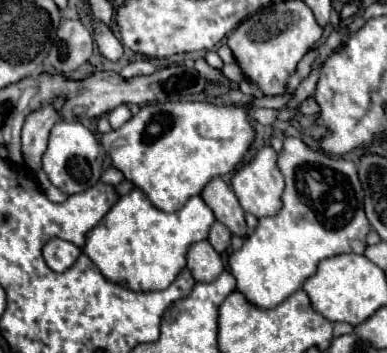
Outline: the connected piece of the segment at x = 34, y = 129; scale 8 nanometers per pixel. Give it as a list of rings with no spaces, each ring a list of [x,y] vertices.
[[[55,100],[53,106],[35,110],[27,116],[23,132],[21,132],[21,152],[25,158],[25,166],[31,172],[37,172],[41,168],[41,156],[47,148],[49,130],[59,120],[57,108],[63,104],[63,100]]]

